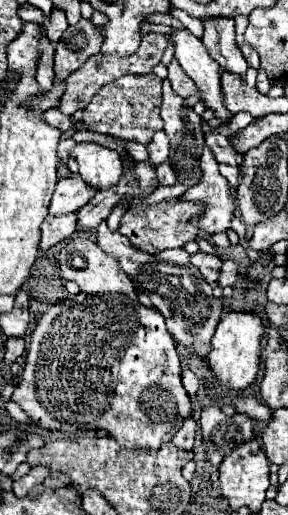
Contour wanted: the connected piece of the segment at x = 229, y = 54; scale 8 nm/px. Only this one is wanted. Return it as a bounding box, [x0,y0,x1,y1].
[201,18,247,78]

